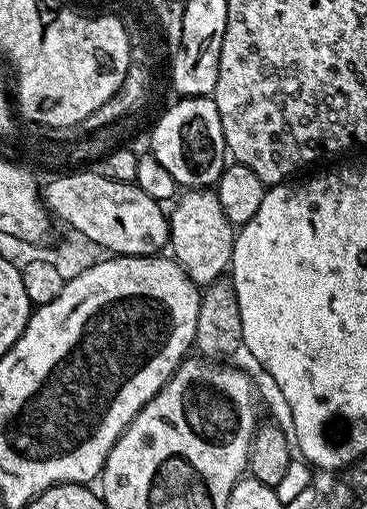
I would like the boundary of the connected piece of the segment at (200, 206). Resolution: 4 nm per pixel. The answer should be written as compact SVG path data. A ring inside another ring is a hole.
M186 189L176 199L175 205L177 207L174 208L173 214L171 210L168 215L168 245L173 248L172 257L176 258L199 288L204 288L217 281L230 269L233 261L235 227L227 220L227 212L223 212L223 204L219 204L216 189Z

